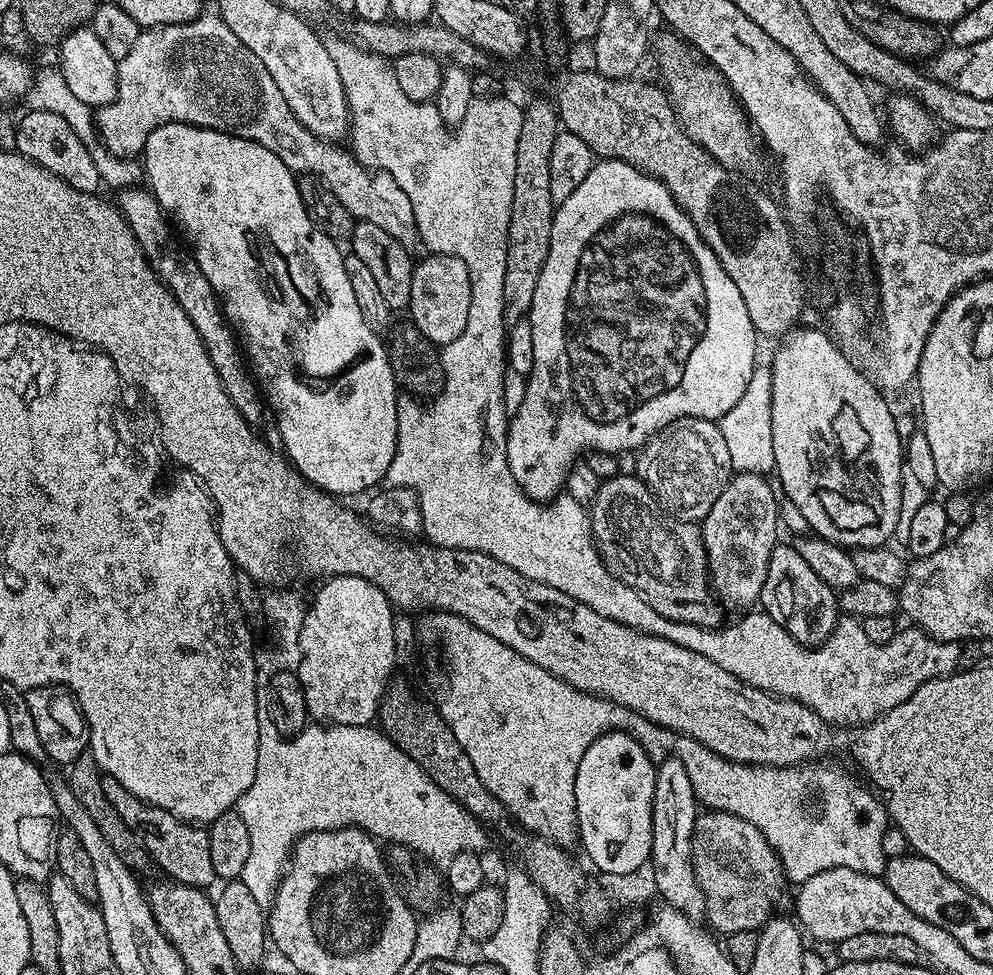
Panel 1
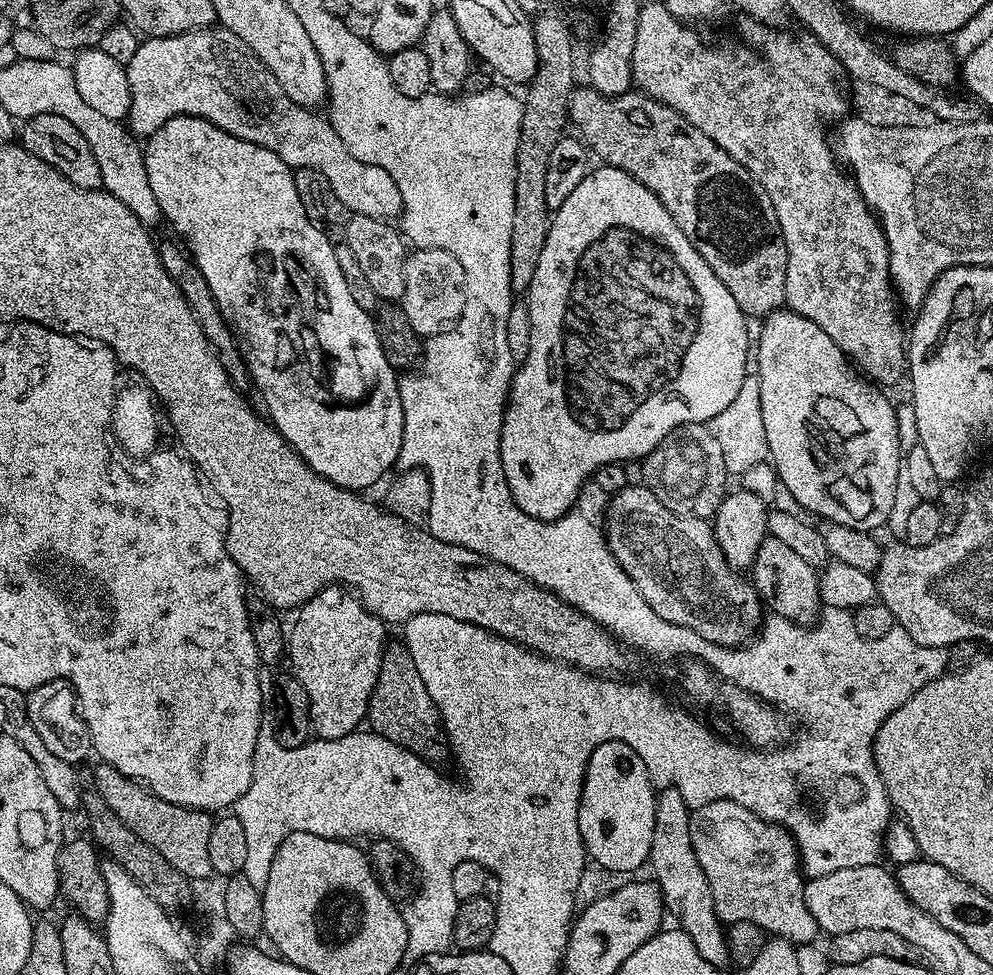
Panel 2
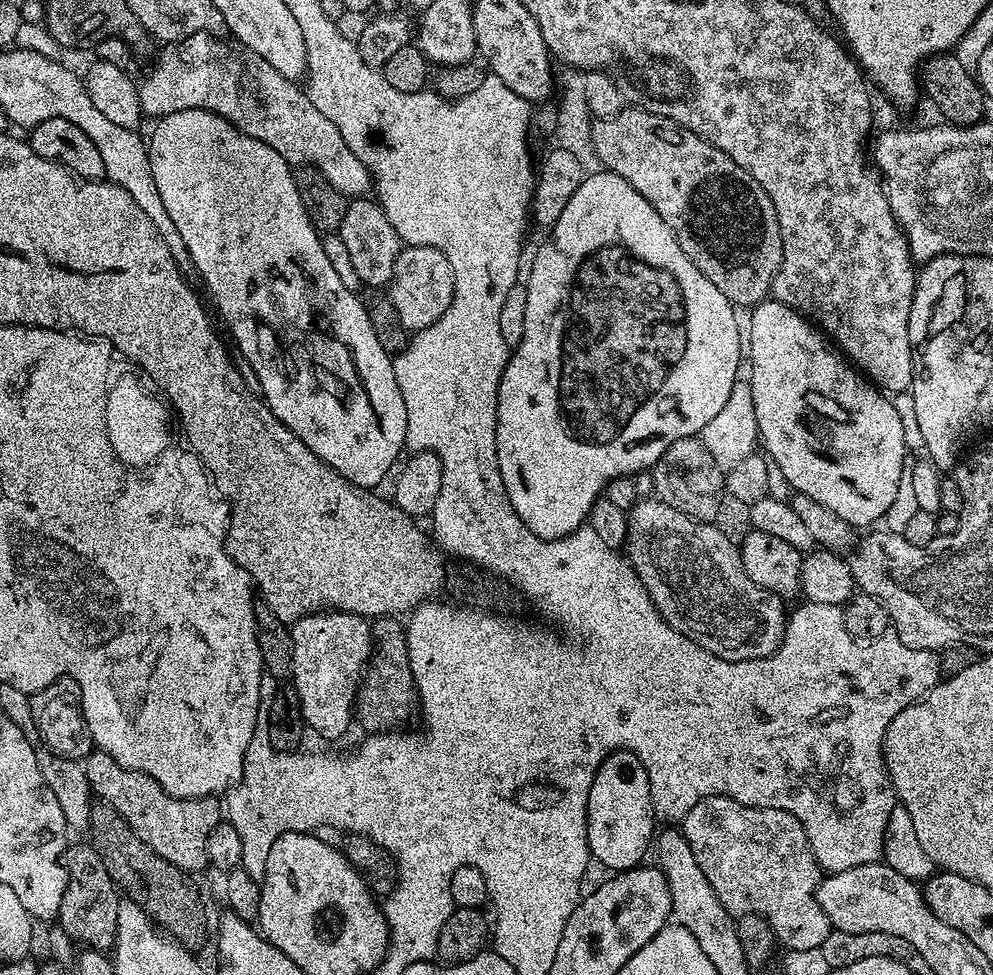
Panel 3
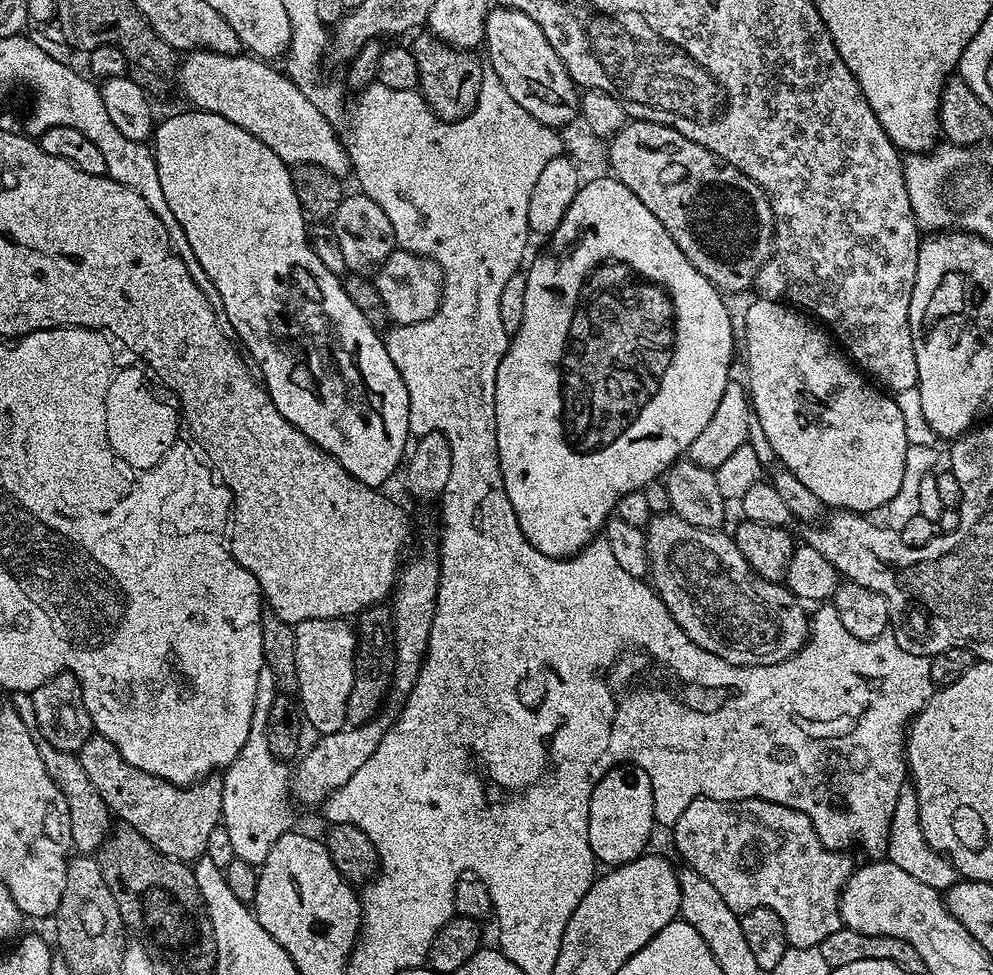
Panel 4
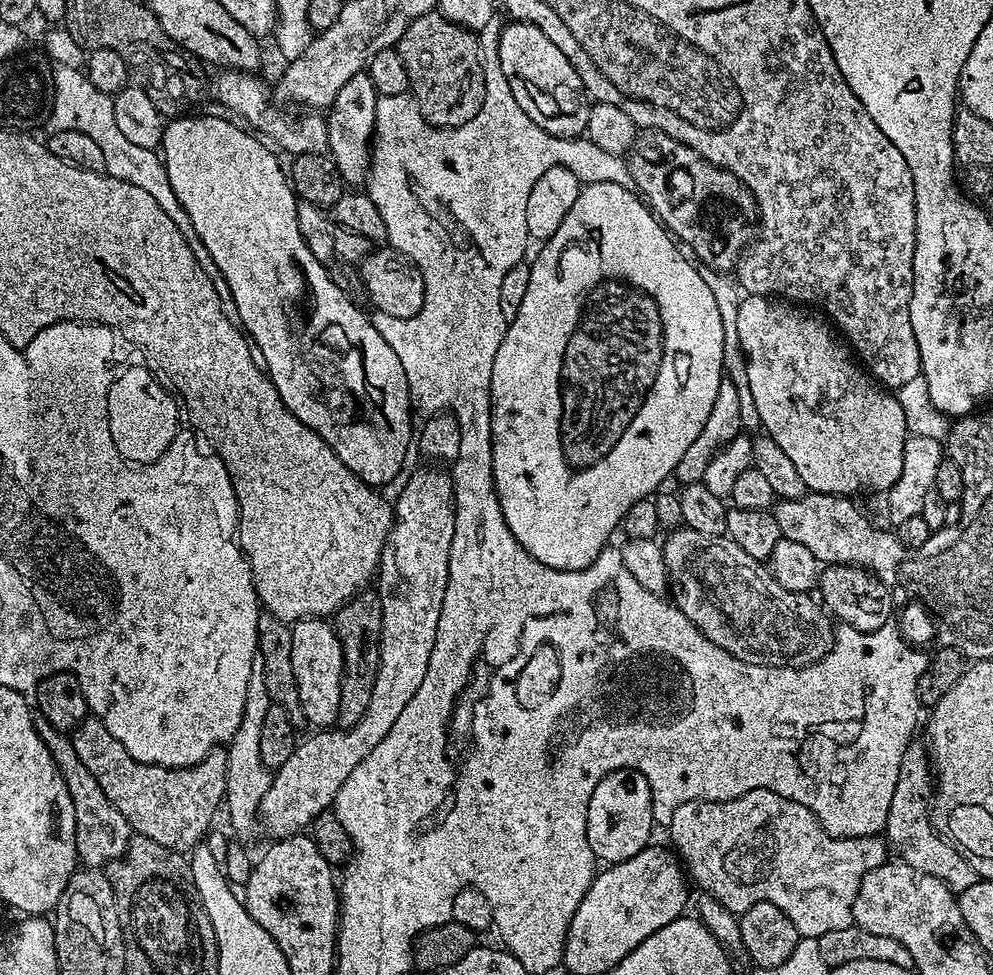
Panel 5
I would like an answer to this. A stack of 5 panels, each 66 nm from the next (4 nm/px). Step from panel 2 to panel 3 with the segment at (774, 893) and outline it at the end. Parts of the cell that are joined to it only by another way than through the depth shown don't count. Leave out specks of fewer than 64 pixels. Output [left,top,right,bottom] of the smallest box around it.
[682,796,834,952]

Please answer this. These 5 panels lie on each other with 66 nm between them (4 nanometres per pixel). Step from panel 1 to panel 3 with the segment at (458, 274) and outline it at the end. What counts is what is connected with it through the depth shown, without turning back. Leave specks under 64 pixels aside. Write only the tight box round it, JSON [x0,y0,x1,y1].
[386,244,454,333]

